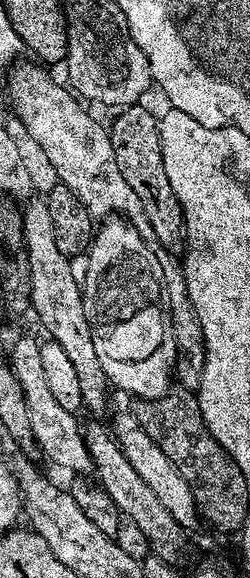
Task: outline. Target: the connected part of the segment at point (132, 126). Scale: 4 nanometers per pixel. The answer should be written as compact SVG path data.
M142 104L127 106L119 114L122 115L114 123L109 123L108 129L112 140L112 152L116 152L116 165L120 167L120 176L124 176L128 188L132 188L140 200L143 217L145 221L150 222L150 228L159 242L157 245L172 253L169 255L181 255L186 246L185 222L182 206L172 192L171 181L168 180L168 172L164 168L166 153L162 151L159 115L145 110Z

